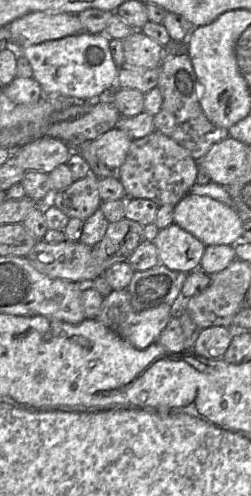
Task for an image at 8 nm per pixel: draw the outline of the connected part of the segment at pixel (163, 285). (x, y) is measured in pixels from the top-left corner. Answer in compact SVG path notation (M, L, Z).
M161 263L146 271L135 271L126 288L130 294L130 302L135 311L142 311L166 303L172 307L181 305L181 289L188 273L170 270Z

